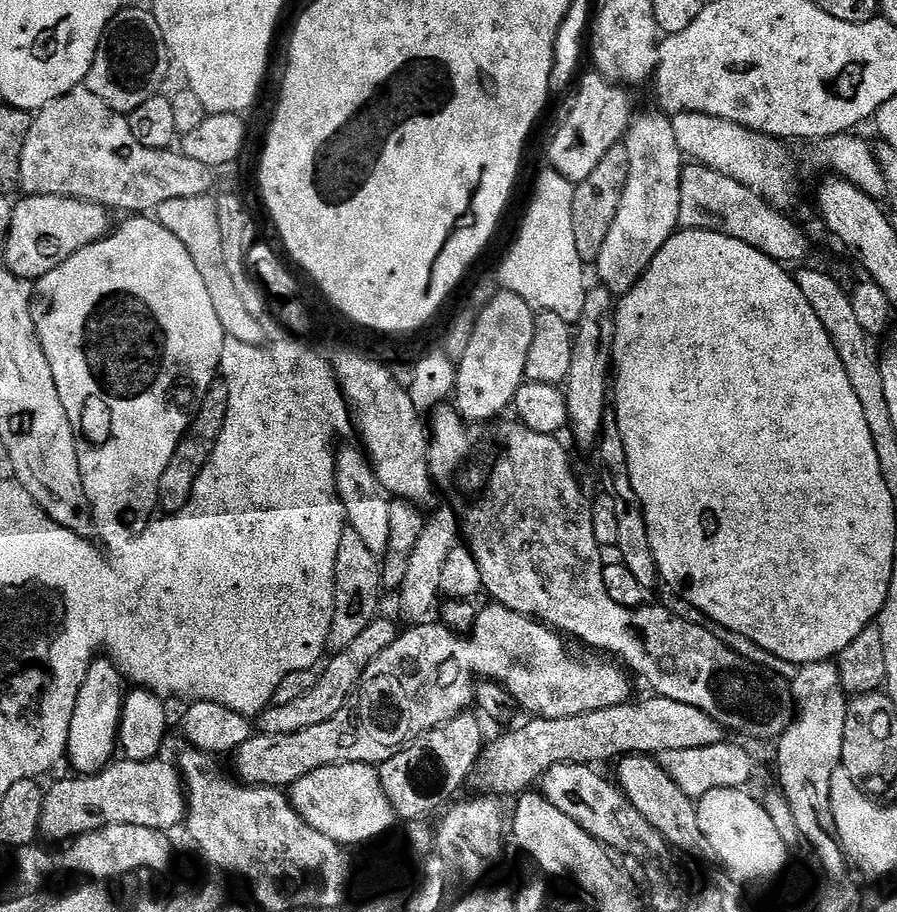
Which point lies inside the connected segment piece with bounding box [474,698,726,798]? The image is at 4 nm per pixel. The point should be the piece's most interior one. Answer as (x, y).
(508, 767)

